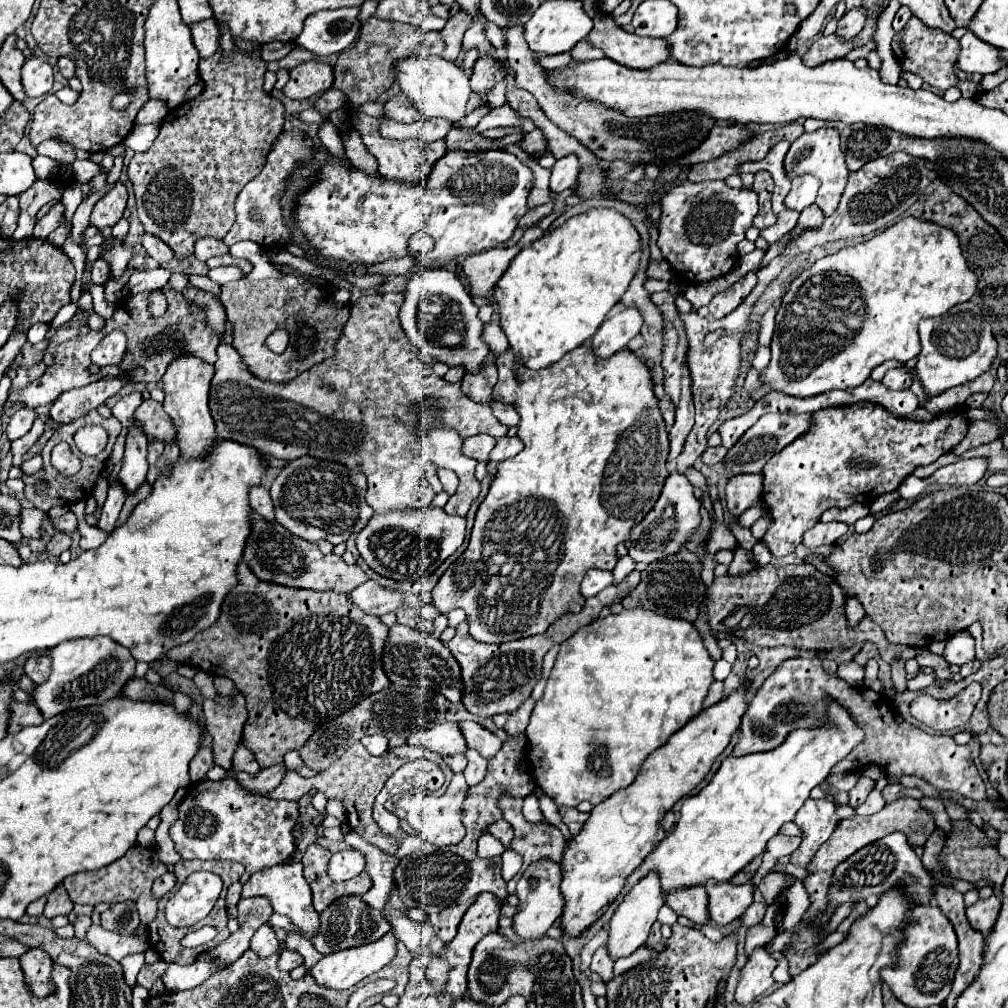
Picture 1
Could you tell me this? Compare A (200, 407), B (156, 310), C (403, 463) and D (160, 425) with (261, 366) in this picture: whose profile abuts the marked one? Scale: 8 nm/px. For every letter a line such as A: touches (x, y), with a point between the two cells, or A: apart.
A: apart
B: apart
C: touches (300, 372)
D: apart

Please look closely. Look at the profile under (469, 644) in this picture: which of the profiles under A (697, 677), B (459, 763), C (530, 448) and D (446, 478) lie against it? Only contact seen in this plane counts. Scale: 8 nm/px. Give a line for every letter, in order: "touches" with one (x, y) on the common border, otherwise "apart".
A: touches (577, 629)
B: apart
C: touches (524, 636)
D: apart

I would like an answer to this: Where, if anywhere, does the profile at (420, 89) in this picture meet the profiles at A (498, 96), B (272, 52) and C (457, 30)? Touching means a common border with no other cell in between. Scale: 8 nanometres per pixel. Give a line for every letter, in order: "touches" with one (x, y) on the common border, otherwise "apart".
A: apart
B: apart
C: touches (448, 59)

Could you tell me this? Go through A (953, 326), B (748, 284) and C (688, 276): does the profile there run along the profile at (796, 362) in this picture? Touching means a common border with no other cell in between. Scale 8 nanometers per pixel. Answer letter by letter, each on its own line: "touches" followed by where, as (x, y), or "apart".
A: touches (933, 317)
B: apart
C: apart

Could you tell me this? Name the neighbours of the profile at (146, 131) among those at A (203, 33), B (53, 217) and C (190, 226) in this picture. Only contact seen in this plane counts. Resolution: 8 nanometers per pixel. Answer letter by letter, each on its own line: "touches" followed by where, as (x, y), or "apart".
A: apart
B: apart
C: touches (152, 142)

